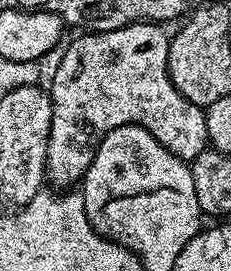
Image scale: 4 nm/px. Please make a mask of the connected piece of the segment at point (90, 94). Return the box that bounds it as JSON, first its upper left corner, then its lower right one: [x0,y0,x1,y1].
[45,22,208,190]

